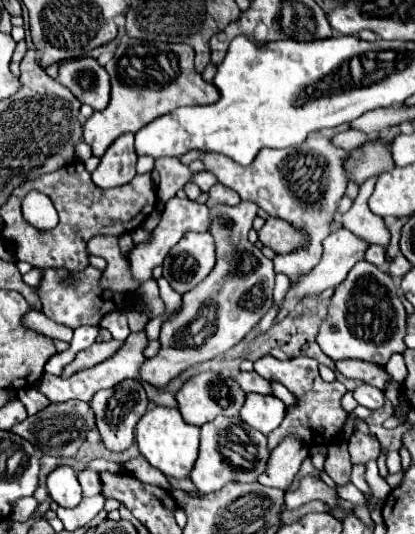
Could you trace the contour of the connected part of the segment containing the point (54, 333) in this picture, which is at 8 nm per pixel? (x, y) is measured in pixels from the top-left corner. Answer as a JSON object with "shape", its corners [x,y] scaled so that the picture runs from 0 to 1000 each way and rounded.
{"shape":[[[72,582],[72,586],[63,590],[63,597],[58,597],[58,609],[72,612],[72,616],[82,616],[82,620],[92,620],[92,624],[106,624],[106,627],[116,627],[116,631],[125,631],[125,635],[145,635],[145,639],[159,642],[173,639],[173,616],[164,616],[159,609],[130,605],[130,601],[116,597],[111,590],[101,590],[96,582]]]}

